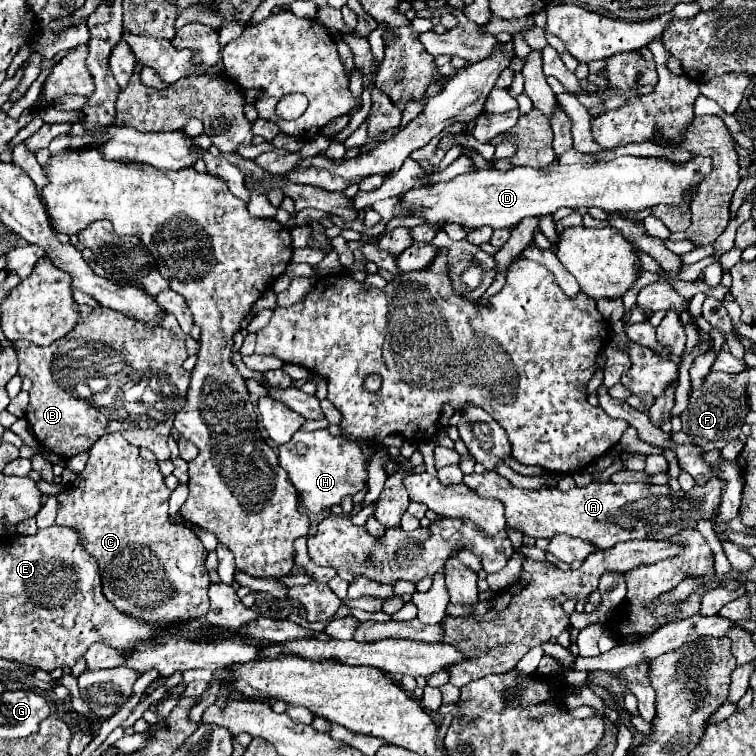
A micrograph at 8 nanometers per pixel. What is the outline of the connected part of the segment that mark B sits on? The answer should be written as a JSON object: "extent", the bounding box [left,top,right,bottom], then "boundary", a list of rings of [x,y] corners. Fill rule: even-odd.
{"extent":[14,305,190,461],"boundary":[[[80,305],[78,311],[80,319],[76,327],[66,337],[62,337],[62,341],[54,341],[52,347],[30,345],[28,341],[14,343],[18,349],[18,371],[22,377],[32,379],[32,389],[28,391],[30,405],[26,419],[30,421],[38,443],[60,457],[74,457],[80,451],[90,449],[102,435],[120,431],[128,443],[150,449],[158,461],[170,459],[170,449],[166,445],[168,433],[172,431],[174,413],[178,413],[178,409],[186,401],[184,395],[190,383],[190,373],[182,369],[188,353],[184,347],[184,333],[176,317],[166,313],[164,319],[154,325],[132,319],[120,311],[112,311],[102,305]],[[134,385],[154,385],[154,405],[128,401],[126,391]]]}

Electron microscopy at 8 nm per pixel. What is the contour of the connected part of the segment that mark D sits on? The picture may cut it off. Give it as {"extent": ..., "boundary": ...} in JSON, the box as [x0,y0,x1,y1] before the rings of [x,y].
{"extent":[404,155,712,229],"boundary":[[[696,155],[686,163],[672,163],[668,159],[654,159],[654,157],[620,157],[610,163],[588,163],[588,165],[562,165],[558,161],[550,163],[546,169],[532,169],[532,167],[514,167],[510,171],[498,169],[476,169],[472,173],[458,175],[450,181],[436,183],[434,187],[418,187],[410,189],[404,199],[404,209],[414,207],[418,217],[426,217],[428,223],[448,221],[458,223],[464,227],[482,227],[488,225],[492,229],[508,229],[520,223],[524,217],[540,217],[546,213],[554,213],[560,207],[600,207],[606,213],[616,211],[640,211],[652,205],[676,205],[682,201],[682,193],[690,187],[696,189],[698,183],[712,171],[712,159]]]}

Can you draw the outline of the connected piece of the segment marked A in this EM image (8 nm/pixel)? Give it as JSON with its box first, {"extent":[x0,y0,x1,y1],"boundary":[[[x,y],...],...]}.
{"extent":[462,471,722,551],"boundary":[[[486,471],[482,475],[464,475],[462,481],[466,487],[474,489],[480,497],[490,497],[490,499],[498,499],[504,503],[506,507],[506,519],[508,519],[508,531],[522,531],[528,537],[554,537],[558,533],[568,535],[568,537],[578,537],[582,541],[590,541],[592,545],[596,545],[600,551],[614,547],[620,541],[632,541],[632,539],[646,539],[650,533],[678,533],[685,528],[695,528],[699,520],[716,518],[718,508],[721,503],[722,481],[716,477],[716,473],[712,471],[710,481],[706,483],[706,487],[694,487],[692,491],[670,491],[668,485],[644,485],[644,483],[622,483],[622,485],[614,485],[614,483],[590,483],[588,487],[574,487],[570,491],[560,491],[558,487],[542,487],[542,489],[518,489],[514,487],[508,479],[500,477],[496,471]]]}

